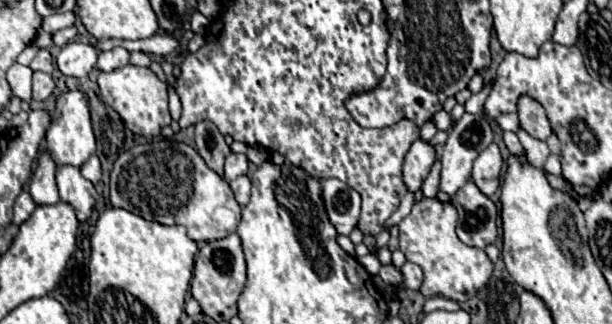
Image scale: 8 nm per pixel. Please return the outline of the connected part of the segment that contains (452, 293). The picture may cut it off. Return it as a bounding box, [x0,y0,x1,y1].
[398,198,492,302]

